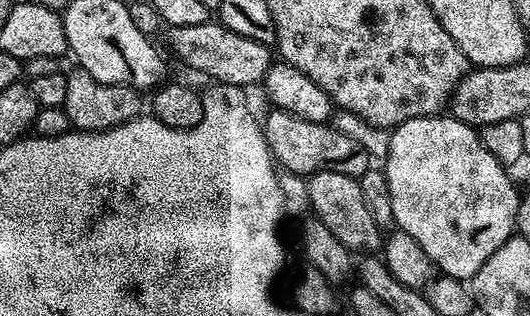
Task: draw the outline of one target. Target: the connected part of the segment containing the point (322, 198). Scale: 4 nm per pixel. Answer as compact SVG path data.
M316 171L313 175L308 176L309 184L309 205L312 214L343 245L348 251L354 253L377 253L383 247L383 234L377 226L379 220L371 215L370 210L366 208L366 202L363 201L363 192L360 189L360 178L348 175L347 173L331 173L330 171Z

